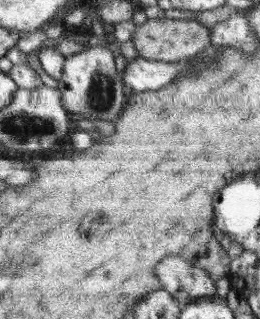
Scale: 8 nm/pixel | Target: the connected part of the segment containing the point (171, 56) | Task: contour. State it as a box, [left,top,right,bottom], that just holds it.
[133,18,209,63]

